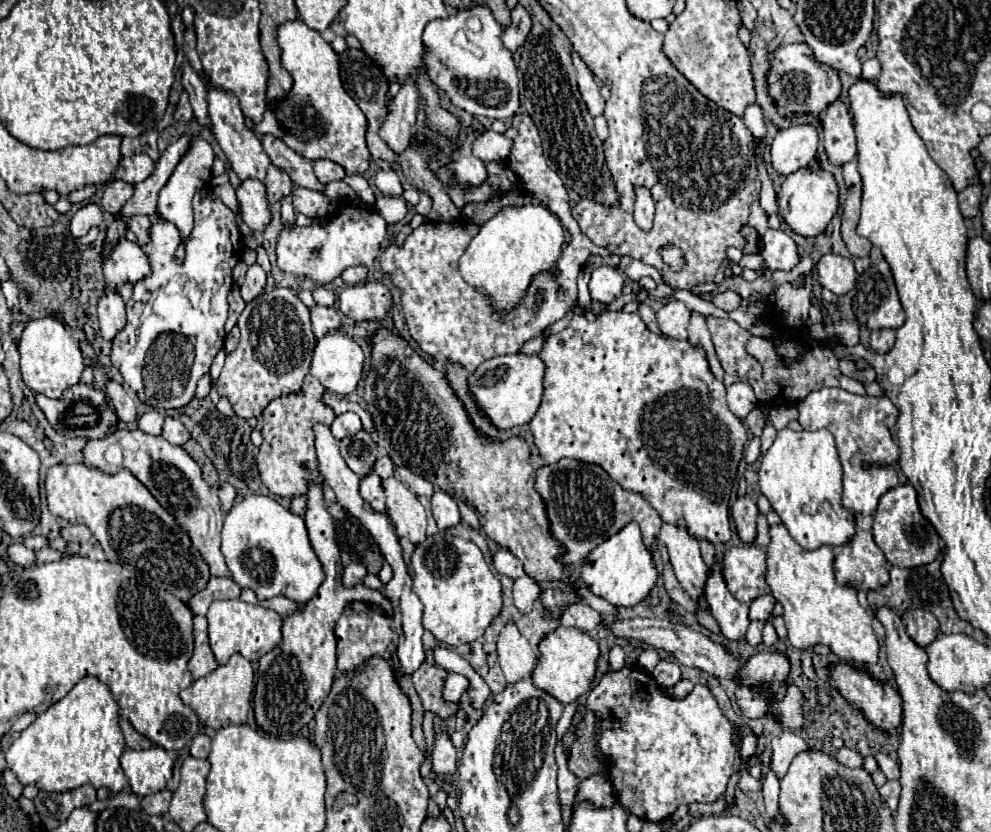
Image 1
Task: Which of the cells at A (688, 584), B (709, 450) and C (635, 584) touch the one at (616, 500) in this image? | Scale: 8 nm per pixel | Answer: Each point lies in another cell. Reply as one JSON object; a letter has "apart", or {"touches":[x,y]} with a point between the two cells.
{"A":{"touches":[658,533]},"B":{"touches":[612,479]},"C":{"touches":[616,533]}}

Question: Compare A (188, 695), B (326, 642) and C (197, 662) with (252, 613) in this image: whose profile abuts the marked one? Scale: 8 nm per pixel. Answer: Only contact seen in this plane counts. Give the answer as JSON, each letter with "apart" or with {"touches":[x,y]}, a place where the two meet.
{"A":{"touches":[241,655]},"B":{"touches":[276,645]},"C":{"touches":[209,642]}}

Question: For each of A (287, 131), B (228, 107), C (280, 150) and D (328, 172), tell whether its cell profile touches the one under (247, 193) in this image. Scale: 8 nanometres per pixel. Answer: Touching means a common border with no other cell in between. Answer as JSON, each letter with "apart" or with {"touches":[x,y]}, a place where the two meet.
{"A":"apart","B":{"touches":[252,177]},"C":"apart","D":"apart"}

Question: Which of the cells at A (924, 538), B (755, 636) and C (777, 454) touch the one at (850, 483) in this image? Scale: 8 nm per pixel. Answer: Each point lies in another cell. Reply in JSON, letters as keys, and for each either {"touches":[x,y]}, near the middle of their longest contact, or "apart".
{"A":{"touches":[882,495]},"B":"apart","C":{"touches":[839,462]}}

